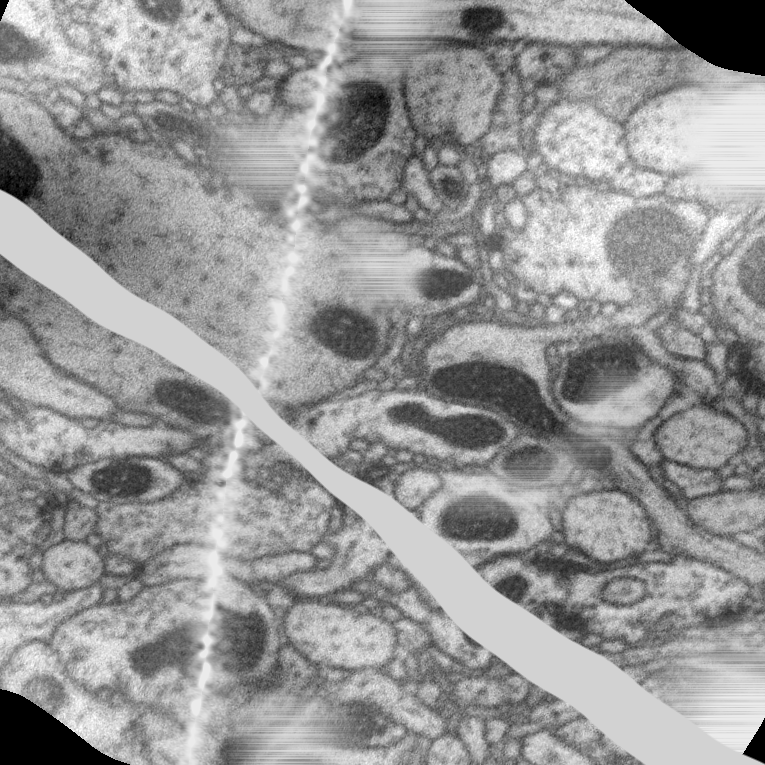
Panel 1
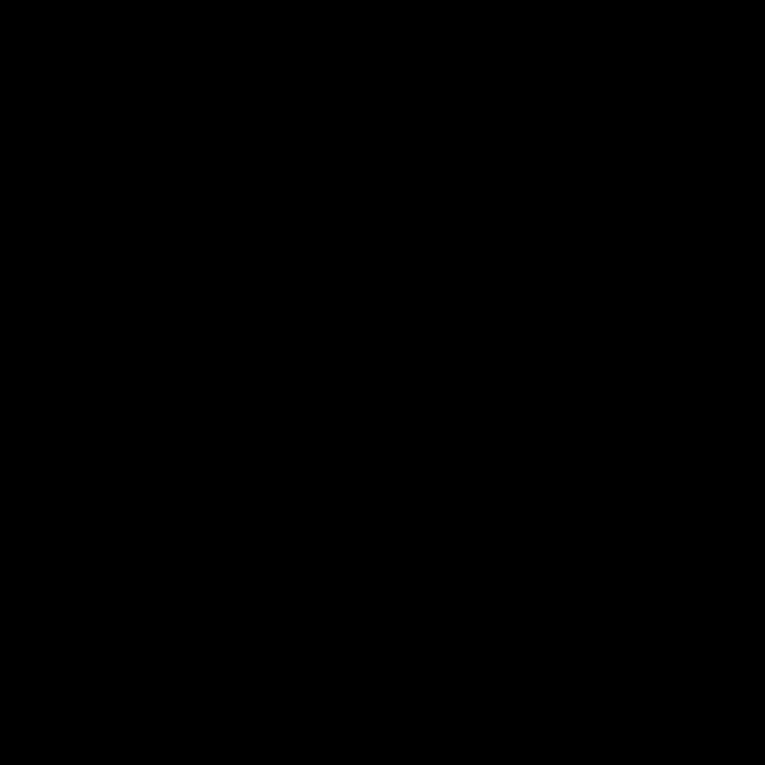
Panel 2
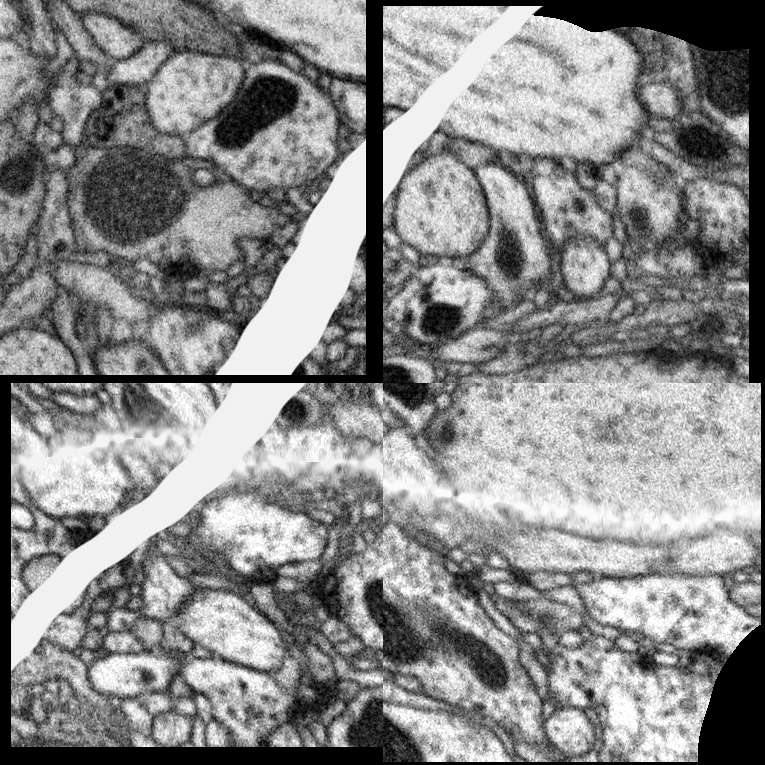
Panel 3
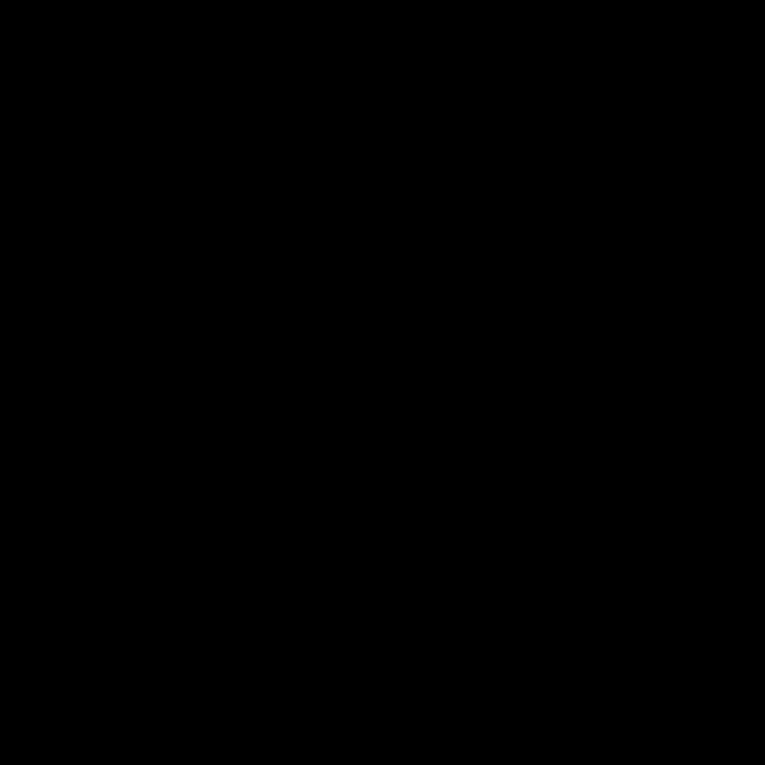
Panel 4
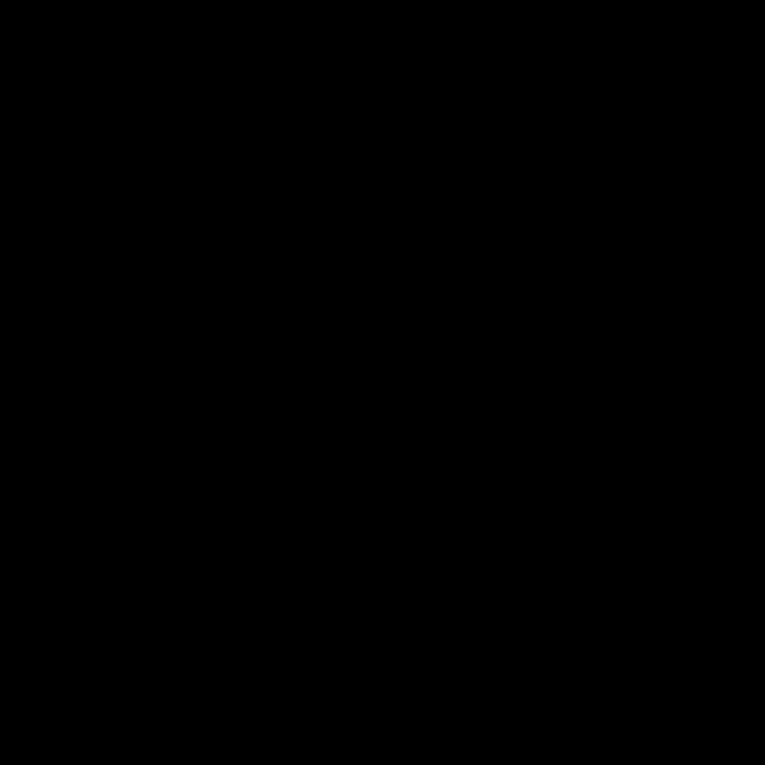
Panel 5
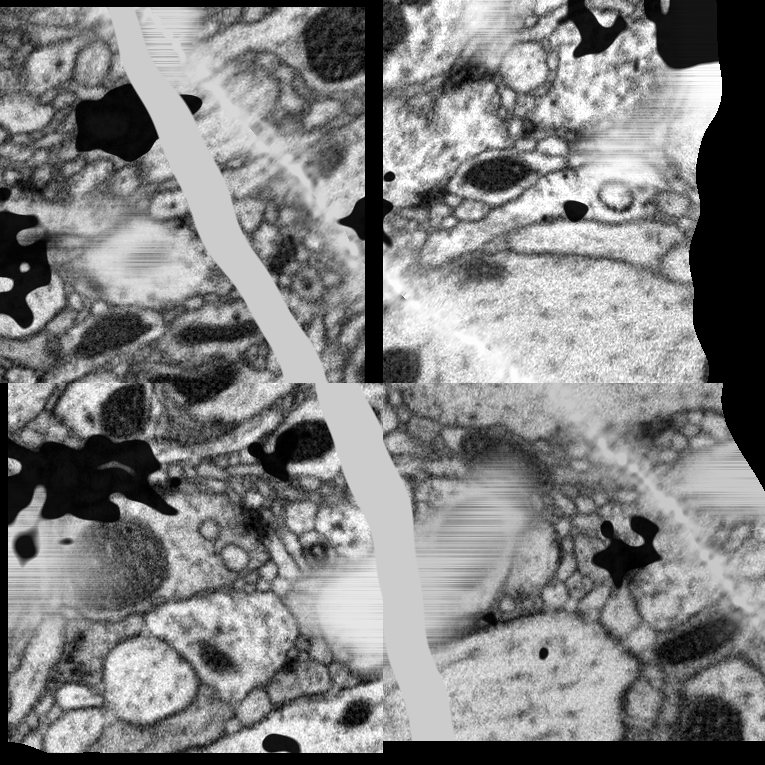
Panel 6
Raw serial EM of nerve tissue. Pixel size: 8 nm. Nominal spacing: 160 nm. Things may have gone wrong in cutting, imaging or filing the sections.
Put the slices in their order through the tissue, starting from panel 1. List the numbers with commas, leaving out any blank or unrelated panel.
1, 6, 3

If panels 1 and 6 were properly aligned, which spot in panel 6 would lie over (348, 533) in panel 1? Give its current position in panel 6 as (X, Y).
(293, 210)

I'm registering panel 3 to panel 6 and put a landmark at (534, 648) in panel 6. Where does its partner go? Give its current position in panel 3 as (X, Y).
(572, 147)

